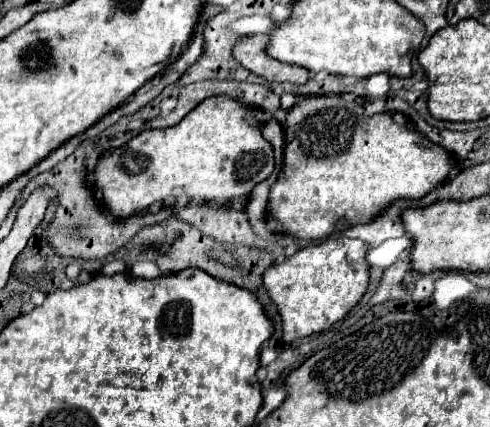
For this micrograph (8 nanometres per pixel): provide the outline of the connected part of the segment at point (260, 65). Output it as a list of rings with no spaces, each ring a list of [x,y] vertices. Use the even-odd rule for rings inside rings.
[[[252,34],[244,36],[236,42],[232,56],[252,74],[258,74],[266,78],[268,82],[292,82],[292,84],[304,84],[310,74],[306,68],[294,66],[294,64],[282,64],[270,56],[266,56],[264,46],[268,38],[266,34]]]

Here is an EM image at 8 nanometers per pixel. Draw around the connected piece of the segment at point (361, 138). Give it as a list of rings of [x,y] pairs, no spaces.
[[[314,96],[294,104],[286,114],[284,140],[284,168],[270,190],[268,212],[280,224],[282,232],[302,240],[328,238],[336,230],[370,222],[398,198],[418,200],[438,182],[444,182],[452,168],[450,154],[444,148],[432,144],[424,134],[400,126],[392,114],[380,112],[368,116],[362,102],[344,102],[334,96]]]

